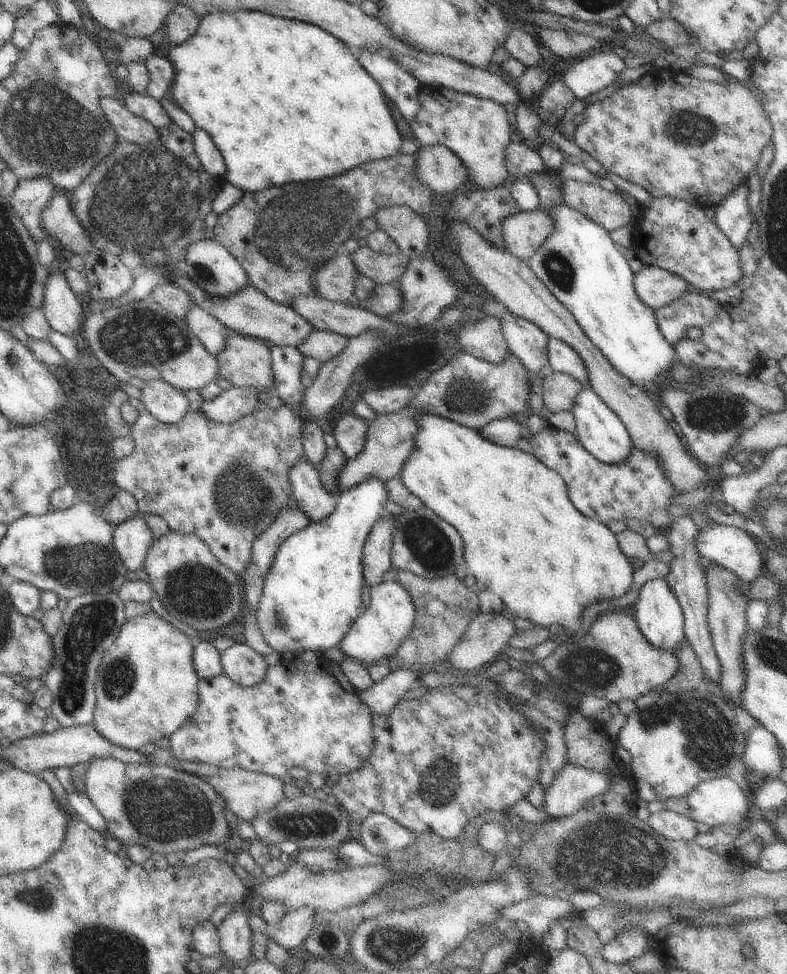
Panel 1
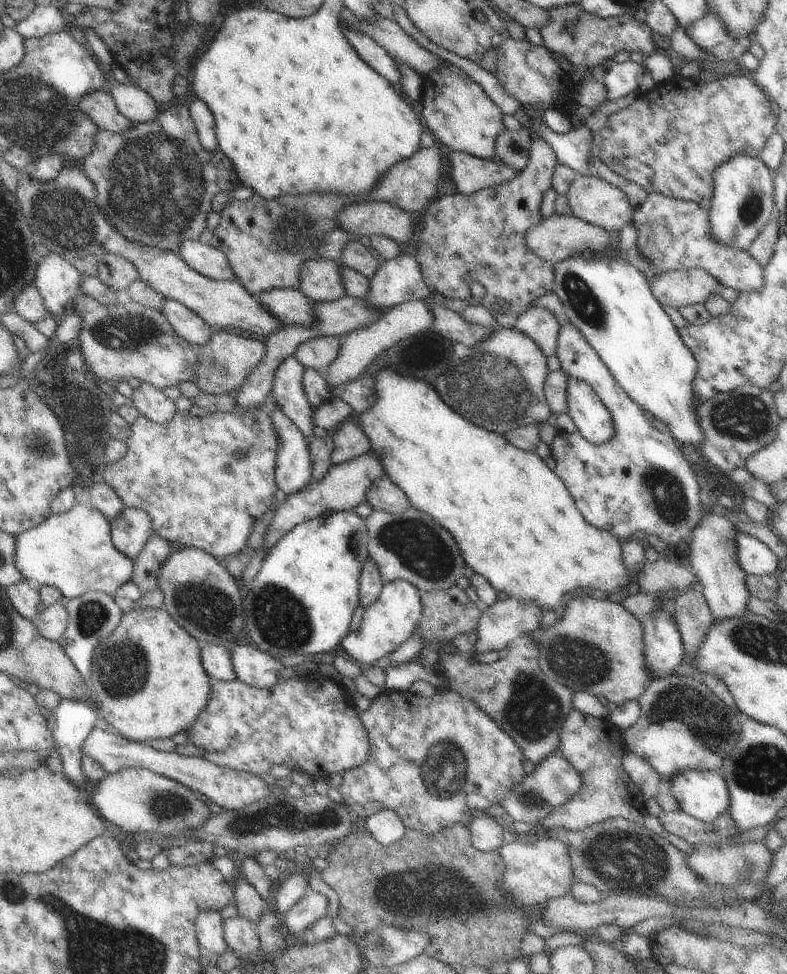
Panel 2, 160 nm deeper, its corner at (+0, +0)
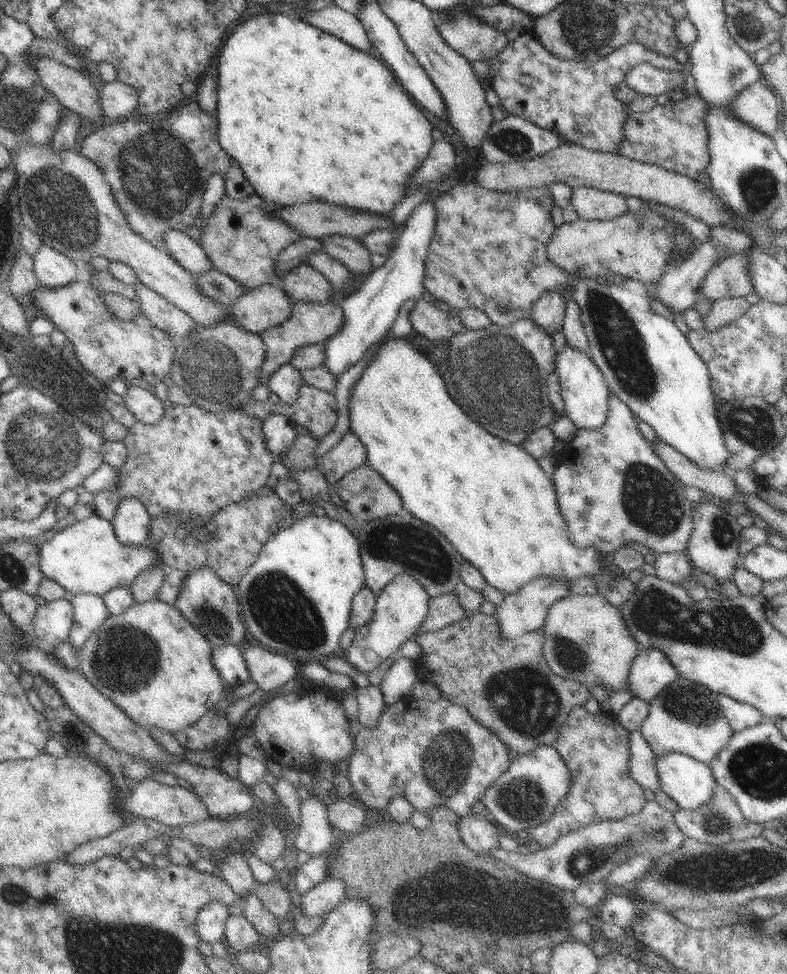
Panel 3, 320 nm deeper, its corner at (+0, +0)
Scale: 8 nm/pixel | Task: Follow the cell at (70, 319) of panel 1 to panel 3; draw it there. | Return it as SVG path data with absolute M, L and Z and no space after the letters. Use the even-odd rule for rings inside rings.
M41 244L34 255L34 273L40 286L44 288L62 288L74 282L80 265L70 260L60 252Z

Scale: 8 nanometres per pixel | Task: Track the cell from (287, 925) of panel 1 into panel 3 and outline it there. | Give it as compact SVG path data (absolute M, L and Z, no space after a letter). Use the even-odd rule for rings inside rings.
M327 877L295 903L299 904L300 912L308 918L314 916L326 918L340 902L346 899L345 892L344 880Z

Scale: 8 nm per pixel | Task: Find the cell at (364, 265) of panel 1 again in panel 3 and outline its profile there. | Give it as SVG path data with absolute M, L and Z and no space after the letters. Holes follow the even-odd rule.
M334 234L322 239L322 251L332 258L342 262L354 275L368 277L374 270L371 262L371 253L362 241L348 235Z

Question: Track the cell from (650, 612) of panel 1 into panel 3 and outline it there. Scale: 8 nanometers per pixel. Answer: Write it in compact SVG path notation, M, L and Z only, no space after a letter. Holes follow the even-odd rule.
M646 648L639 652L631 666L626 690L632 693L632 697L648 703L678 678L674 664L664 652L658 648Z

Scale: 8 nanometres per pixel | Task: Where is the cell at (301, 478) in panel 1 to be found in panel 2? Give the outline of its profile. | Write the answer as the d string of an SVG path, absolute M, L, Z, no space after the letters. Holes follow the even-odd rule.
M280 407L270 413L278 437L275 481L285 493L304 490L310 483L311 460L304 433L284 414Z

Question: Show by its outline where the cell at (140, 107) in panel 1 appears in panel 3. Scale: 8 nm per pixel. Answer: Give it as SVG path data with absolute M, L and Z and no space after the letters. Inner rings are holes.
M115 79L106 84L100 94L102 112L108 118L115 118L118 121L126 118L136 117L136 106L138 106L138 92Z

